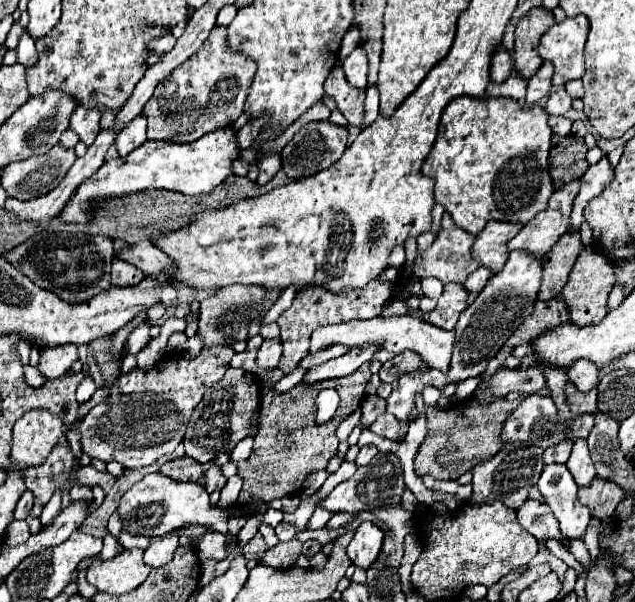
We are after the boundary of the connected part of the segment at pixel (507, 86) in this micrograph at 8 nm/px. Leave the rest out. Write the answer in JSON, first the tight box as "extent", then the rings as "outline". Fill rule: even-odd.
{"extent":[486,76,527,100],"outline":[[[510,76],[508,80],[504,80],[502,84],[496,84],[496,82],[490,82],[490,86],[486,88],[488,90],[488,96],[510,96],[514,100],[518,98],[524,98],[526,94],[527,81],[520,76]]]}

